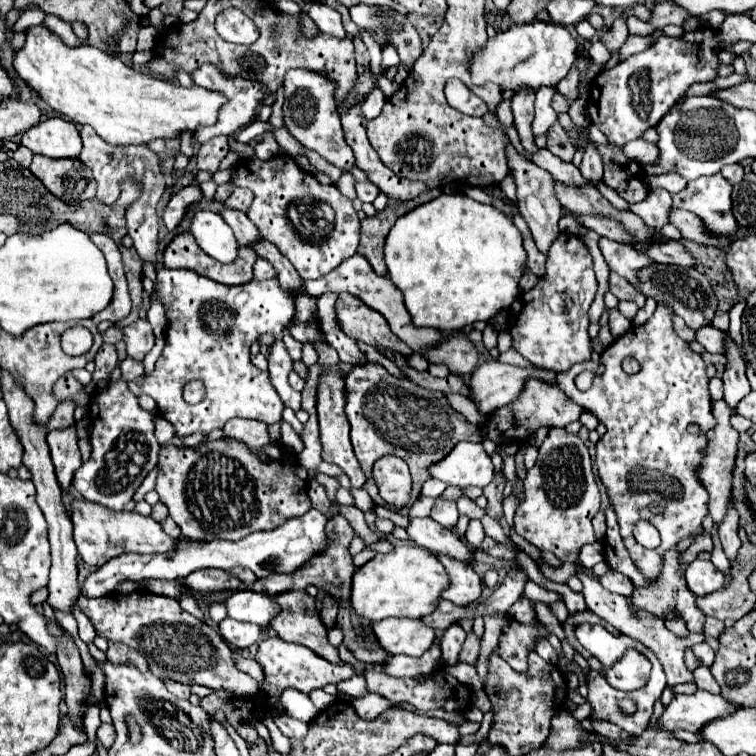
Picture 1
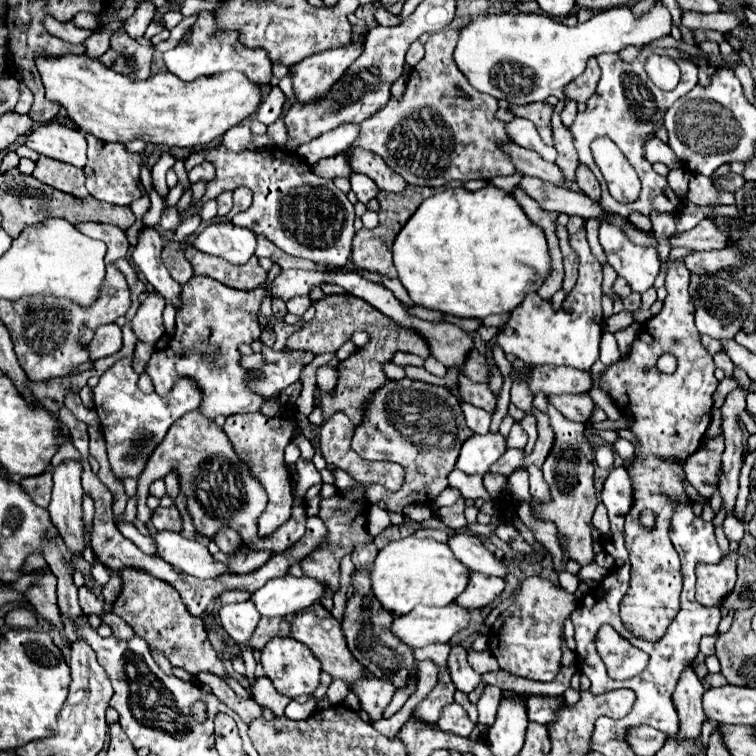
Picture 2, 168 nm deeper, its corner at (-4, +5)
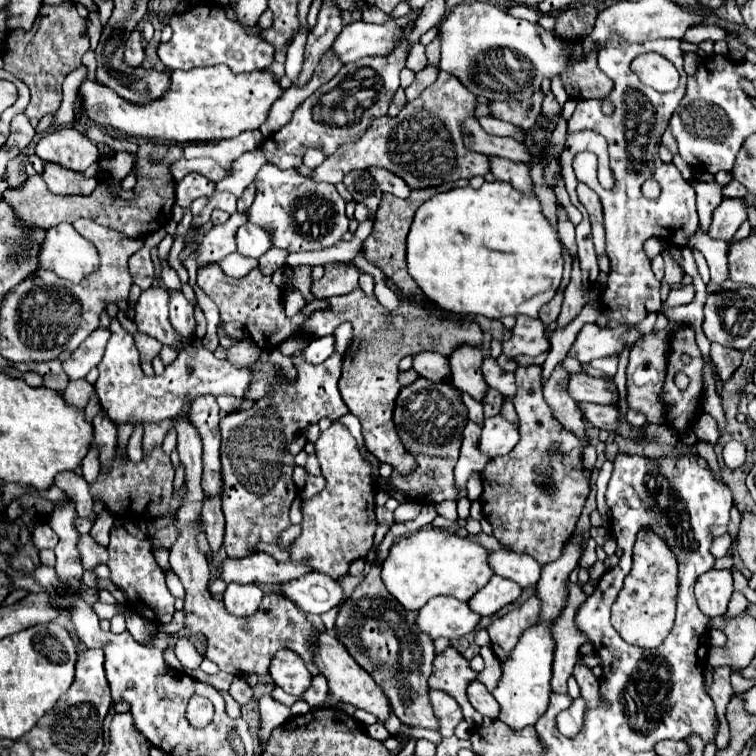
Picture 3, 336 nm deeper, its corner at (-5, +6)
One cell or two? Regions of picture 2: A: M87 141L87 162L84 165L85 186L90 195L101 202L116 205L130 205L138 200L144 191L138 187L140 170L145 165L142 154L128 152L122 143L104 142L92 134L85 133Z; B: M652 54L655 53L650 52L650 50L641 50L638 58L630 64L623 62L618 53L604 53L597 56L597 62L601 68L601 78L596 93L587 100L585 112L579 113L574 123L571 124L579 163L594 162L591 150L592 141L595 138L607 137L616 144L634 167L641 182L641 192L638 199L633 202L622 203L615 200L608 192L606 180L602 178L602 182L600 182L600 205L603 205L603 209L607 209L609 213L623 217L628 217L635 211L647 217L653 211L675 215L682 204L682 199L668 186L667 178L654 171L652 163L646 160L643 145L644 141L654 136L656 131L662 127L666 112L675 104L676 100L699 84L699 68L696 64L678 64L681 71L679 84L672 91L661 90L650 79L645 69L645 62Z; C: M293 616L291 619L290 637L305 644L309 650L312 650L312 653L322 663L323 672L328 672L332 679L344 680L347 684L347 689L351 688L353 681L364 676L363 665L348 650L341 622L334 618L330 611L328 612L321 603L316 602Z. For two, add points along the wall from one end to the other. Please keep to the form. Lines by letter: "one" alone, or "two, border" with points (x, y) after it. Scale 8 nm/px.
A: one
B: one
C: one

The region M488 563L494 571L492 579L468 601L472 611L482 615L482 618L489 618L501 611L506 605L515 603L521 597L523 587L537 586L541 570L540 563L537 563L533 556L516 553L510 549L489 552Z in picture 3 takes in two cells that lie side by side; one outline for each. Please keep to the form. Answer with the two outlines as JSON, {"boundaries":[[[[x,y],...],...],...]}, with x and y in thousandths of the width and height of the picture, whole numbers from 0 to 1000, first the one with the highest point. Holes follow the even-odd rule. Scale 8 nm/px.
{"boundaries":[[[[675,726],[657,728],[647,730],[646,745],[653,761],[675,766],[690,778],[710,775],[716,749],[700,733],[683,731]]],[[[652,759],[647,771],[620,792],[619,800],[638,817],[647,817],[669,800],[681,798],[689,790],[689,782],[692,778],[687,772]]]]}

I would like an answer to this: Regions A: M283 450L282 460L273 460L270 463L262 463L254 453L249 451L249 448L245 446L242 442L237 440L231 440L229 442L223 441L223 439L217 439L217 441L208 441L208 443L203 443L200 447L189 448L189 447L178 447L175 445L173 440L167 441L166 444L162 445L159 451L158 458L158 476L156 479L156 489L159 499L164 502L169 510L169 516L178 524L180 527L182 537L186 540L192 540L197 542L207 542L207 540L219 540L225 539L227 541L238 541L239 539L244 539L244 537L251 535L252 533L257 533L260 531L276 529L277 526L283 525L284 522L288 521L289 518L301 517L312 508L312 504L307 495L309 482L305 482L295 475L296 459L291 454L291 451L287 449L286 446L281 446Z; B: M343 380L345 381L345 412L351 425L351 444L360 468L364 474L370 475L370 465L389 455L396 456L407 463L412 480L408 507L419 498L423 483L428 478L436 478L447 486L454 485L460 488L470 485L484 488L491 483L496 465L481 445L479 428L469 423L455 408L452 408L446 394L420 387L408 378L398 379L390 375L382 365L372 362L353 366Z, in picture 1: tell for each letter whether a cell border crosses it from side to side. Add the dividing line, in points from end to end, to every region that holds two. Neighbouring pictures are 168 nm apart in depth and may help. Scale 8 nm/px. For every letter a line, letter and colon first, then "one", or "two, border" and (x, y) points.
A: one
B: two, border (480, 443), (460, 441), (446, 455), (428, 468), (431, 477)

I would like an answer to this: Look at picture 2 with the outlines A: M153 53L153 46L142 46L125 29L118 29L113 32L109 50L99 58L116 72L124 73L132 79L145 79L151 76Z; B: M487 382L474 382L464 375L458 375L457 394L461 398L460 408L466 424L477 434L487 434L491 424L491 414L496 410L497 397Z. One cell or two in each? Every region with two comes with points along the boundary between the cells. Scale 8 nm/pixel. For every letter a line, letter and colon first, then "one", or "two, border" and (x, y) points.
A: one
B: two, border (461, 401), (467, 401), (491, 413)

